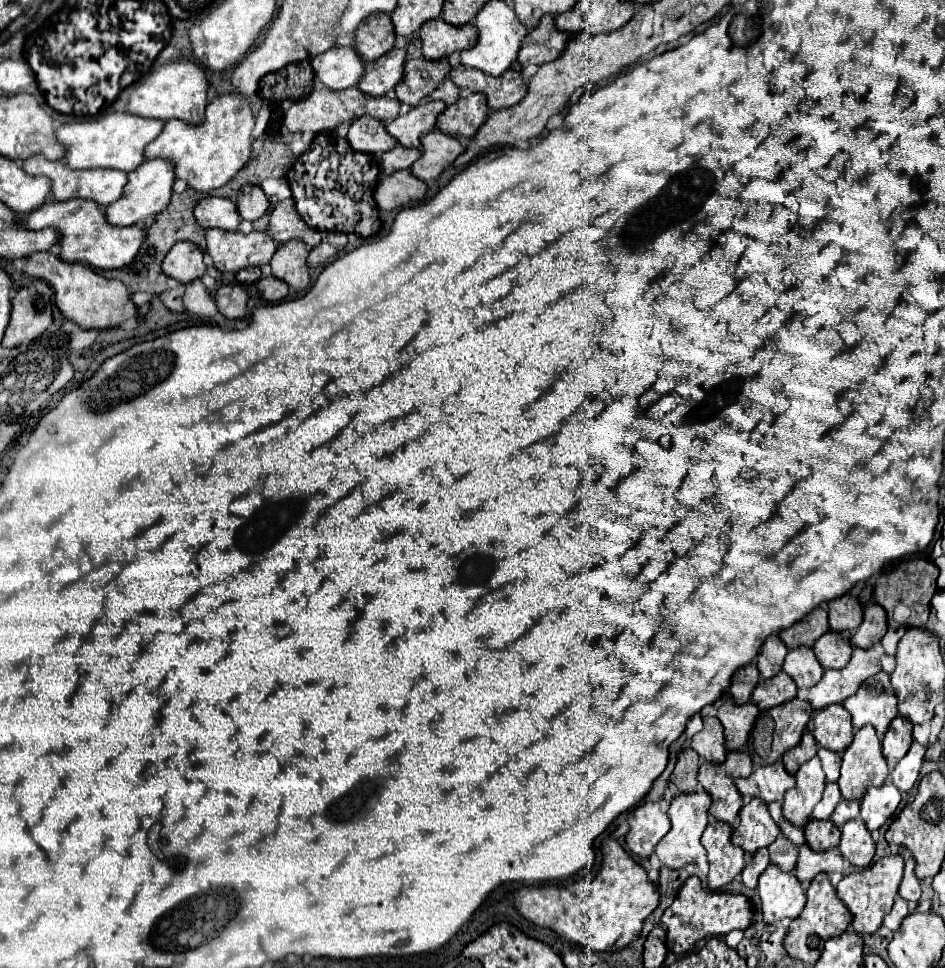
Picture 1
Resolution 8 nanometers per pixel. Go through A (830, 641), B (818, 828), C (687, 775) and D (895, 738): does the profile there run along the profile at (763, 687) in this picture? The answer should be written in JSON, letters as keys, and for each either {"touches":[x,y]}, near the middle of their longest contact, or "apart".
{"A":"apart","B":"apart","C":"apart","D":"apart"}

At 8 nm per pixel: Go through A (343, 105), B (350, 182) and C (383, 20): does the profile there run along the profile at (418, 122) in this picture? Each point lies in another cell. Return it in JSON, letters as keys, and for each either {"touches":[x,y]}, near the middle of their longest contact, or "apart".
{"A":{"touches":[393,119]},"B":"apart","C":"apart"}

